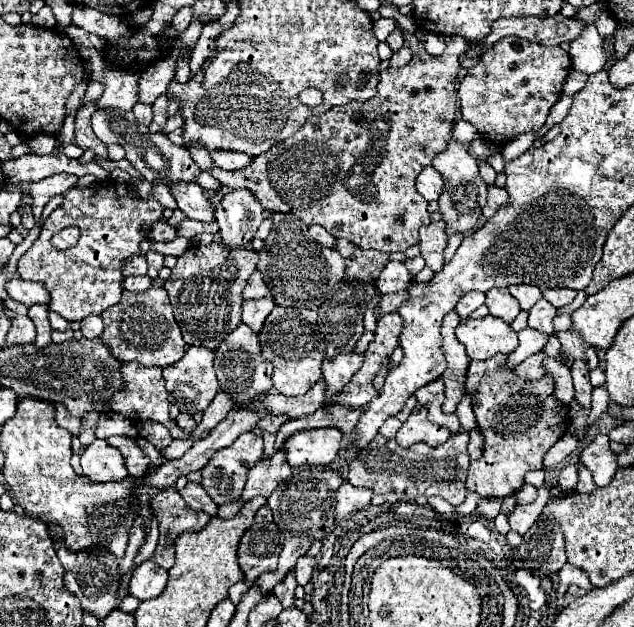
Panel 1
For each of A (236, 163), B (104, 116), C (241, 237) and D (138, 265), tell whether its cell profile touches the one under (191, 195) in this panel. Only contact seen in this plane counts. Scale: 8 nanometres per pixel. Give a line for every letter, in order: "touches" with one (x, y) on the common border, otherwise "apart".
A: apart
B: touches (182, 182)
C: touches (214, 214)
D: apart

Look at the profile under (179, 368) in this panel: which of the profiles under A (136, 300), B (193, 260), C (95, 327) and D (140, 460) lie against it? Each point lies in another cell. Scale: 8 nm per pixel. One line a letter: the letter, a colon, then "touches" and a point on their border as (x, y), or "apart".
A: touches (178, 359)
B: touches (202, 346)
C: apart
D: apart

